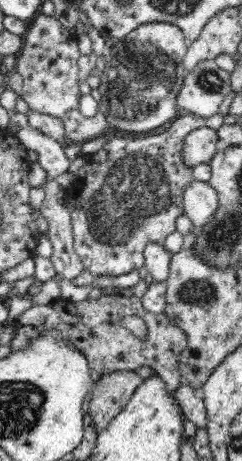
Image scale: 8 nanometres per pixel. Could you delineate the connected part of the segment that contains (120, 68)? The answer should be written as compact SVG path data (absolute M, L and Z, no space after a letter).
M145 23L122 40L113 40L98 87L102 95L98 115L105 116L108 129L145 133L180 114L176 97L187 74L183 65L187 48L184 33L171 23Z

